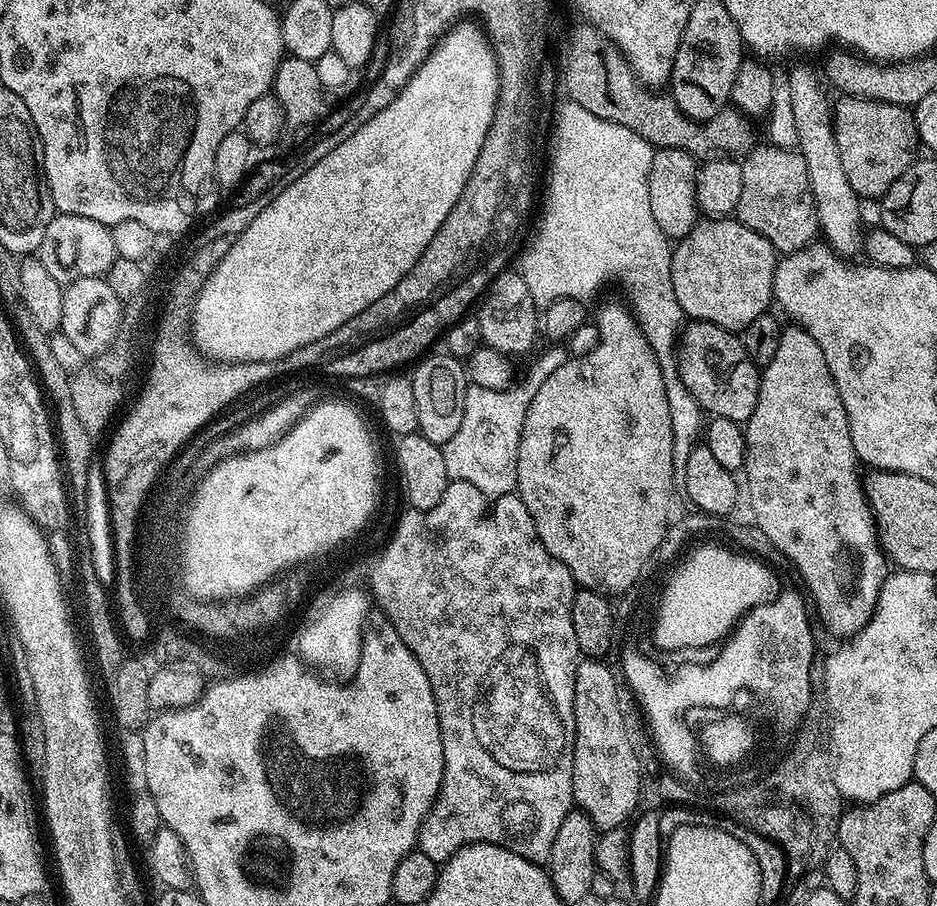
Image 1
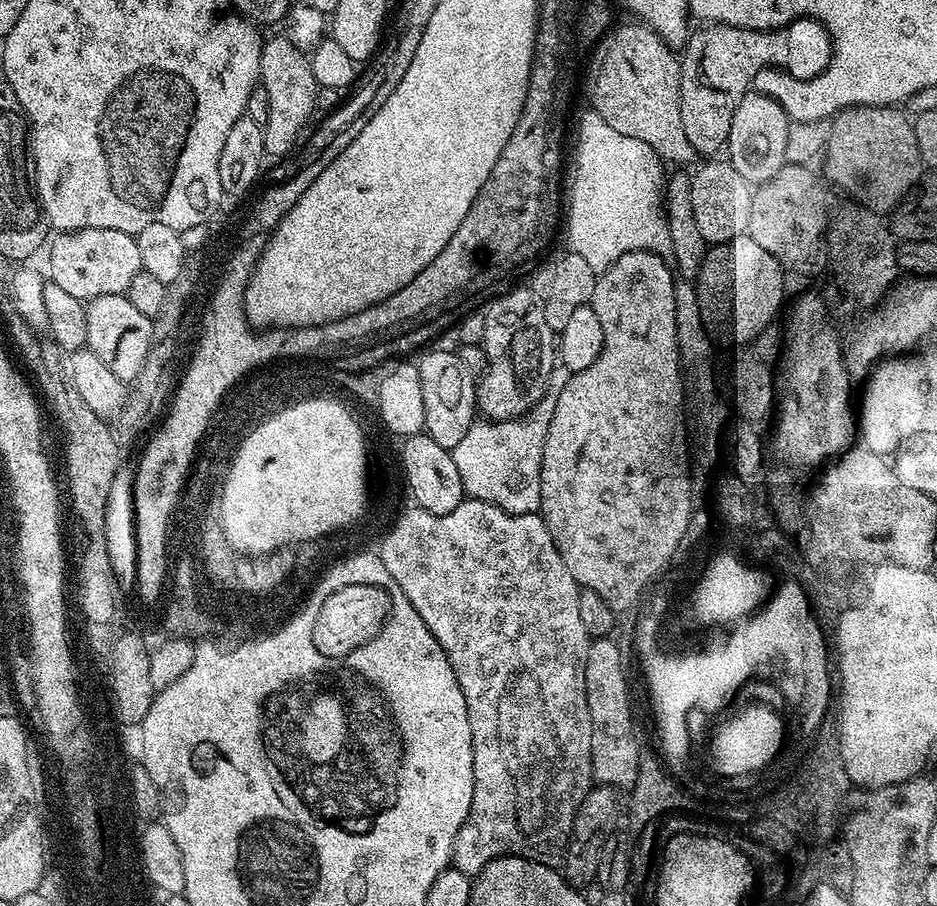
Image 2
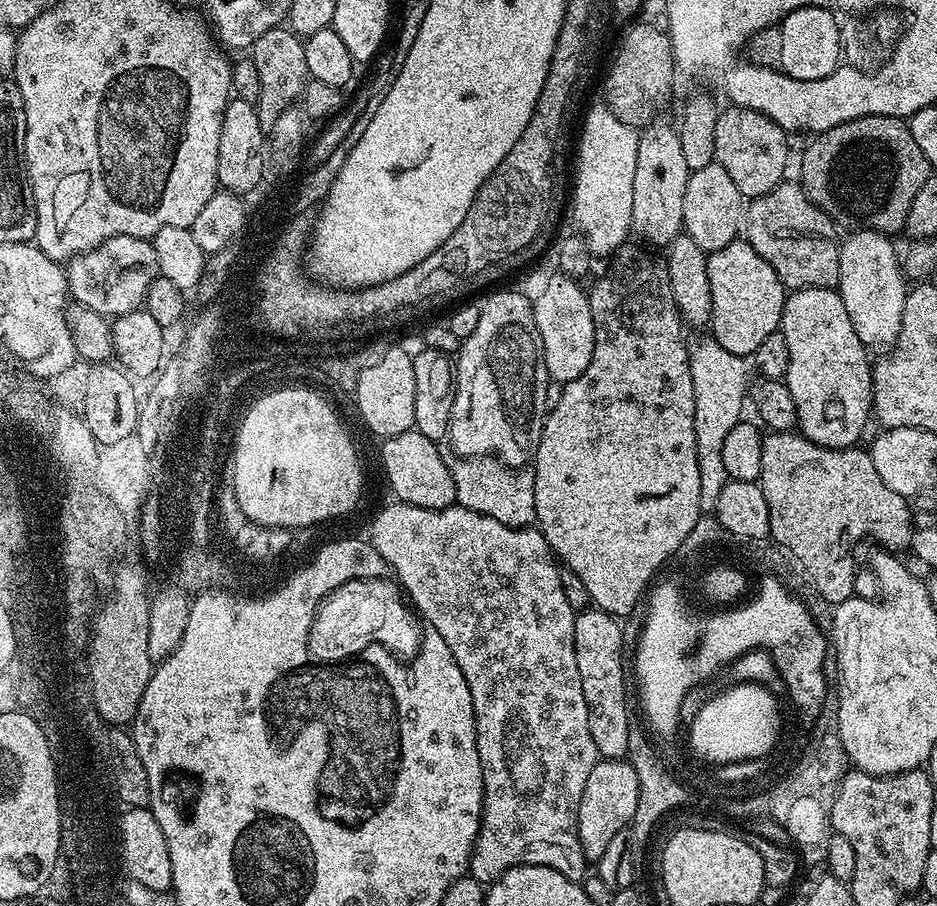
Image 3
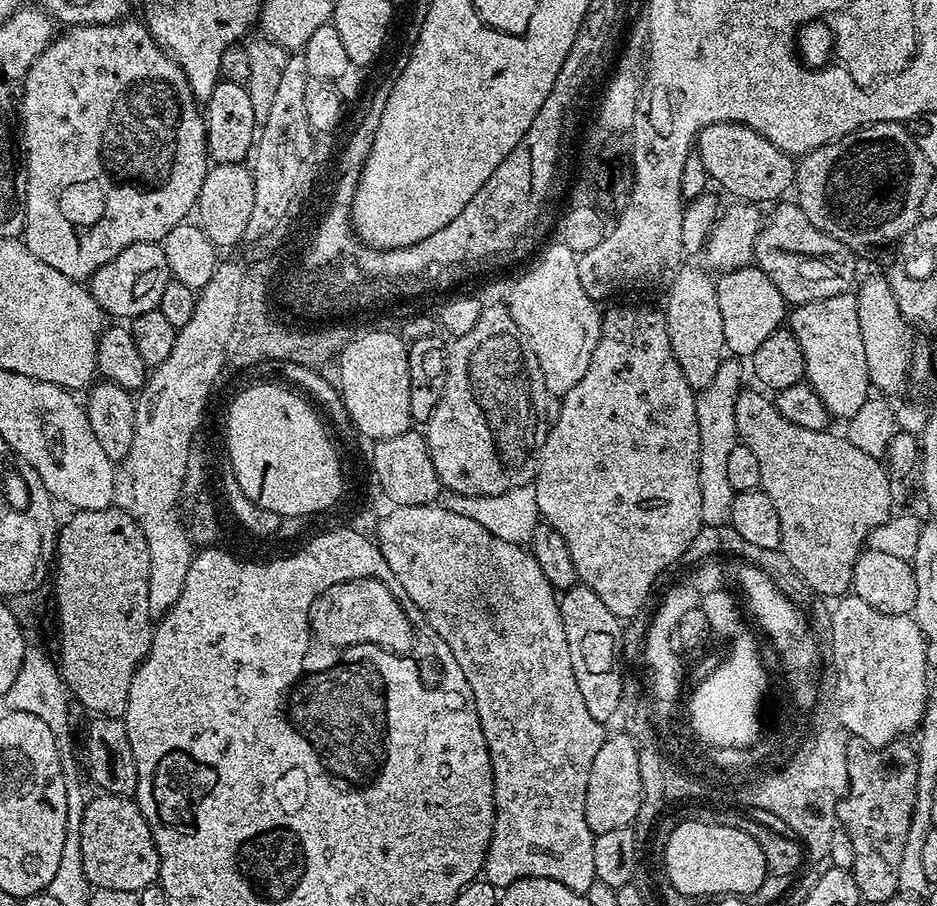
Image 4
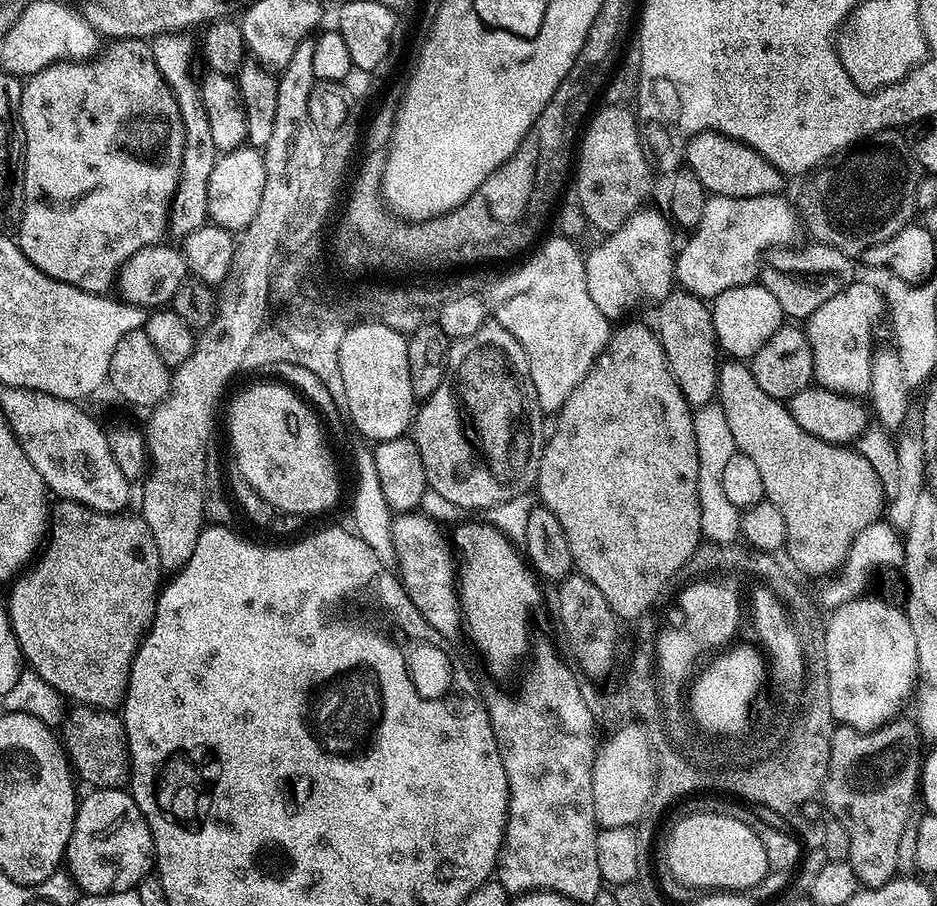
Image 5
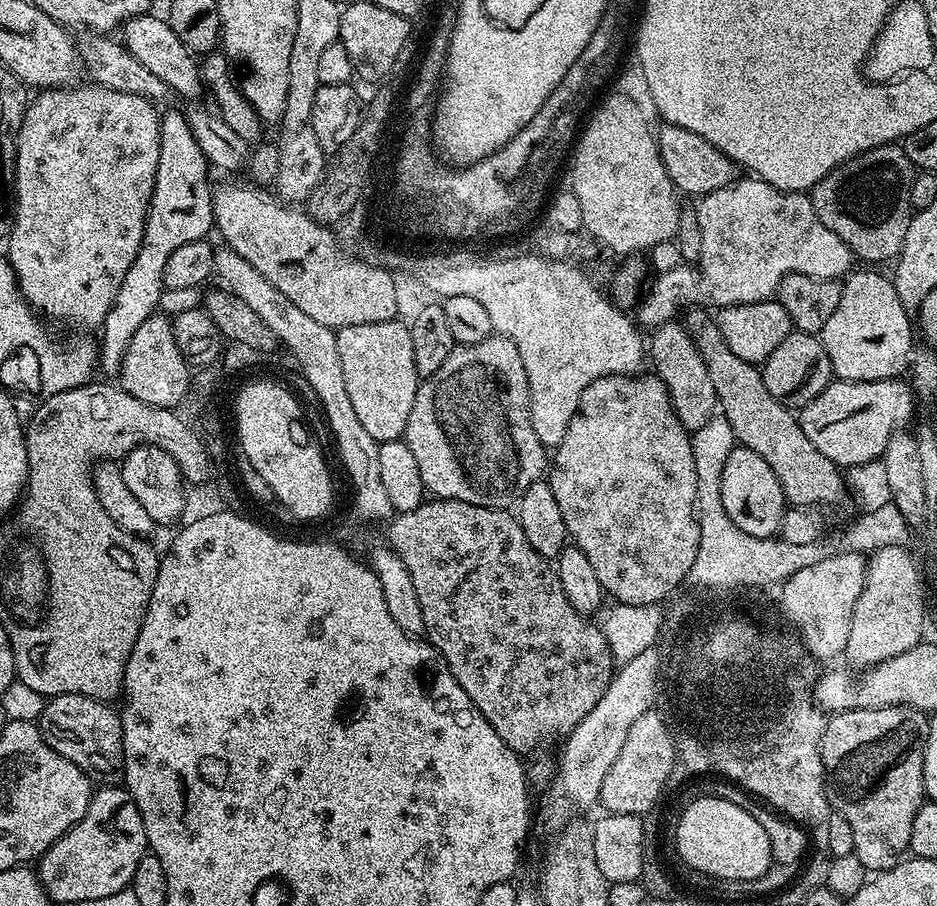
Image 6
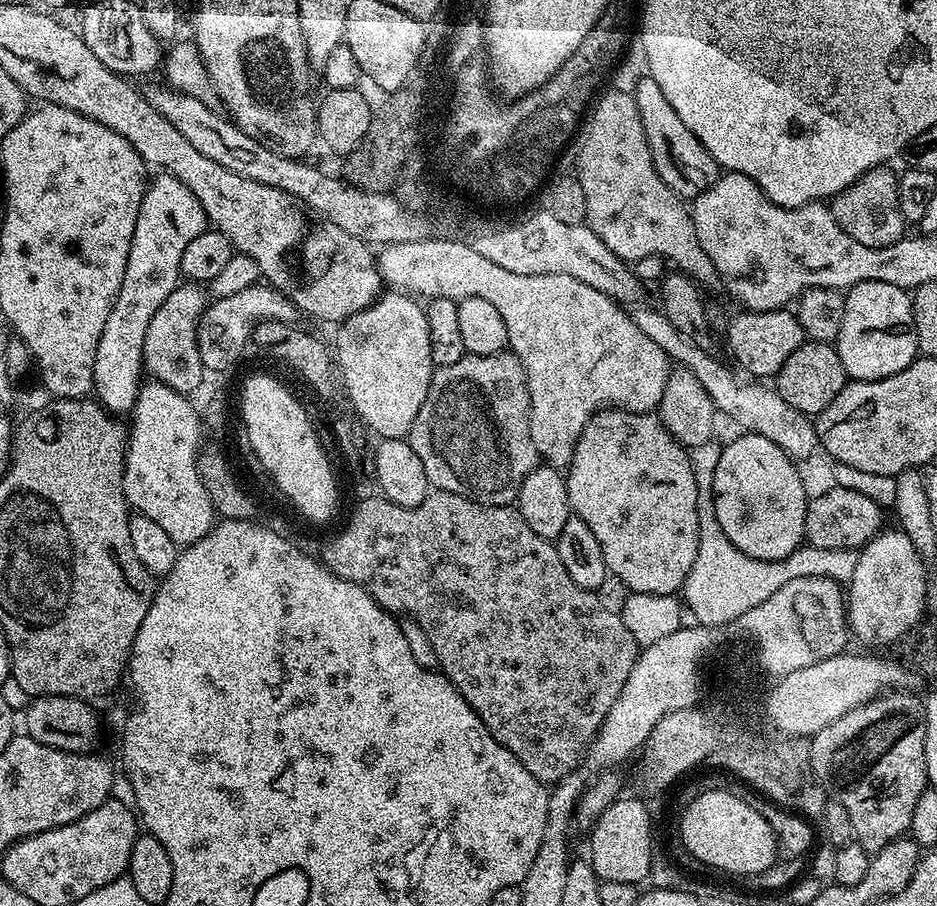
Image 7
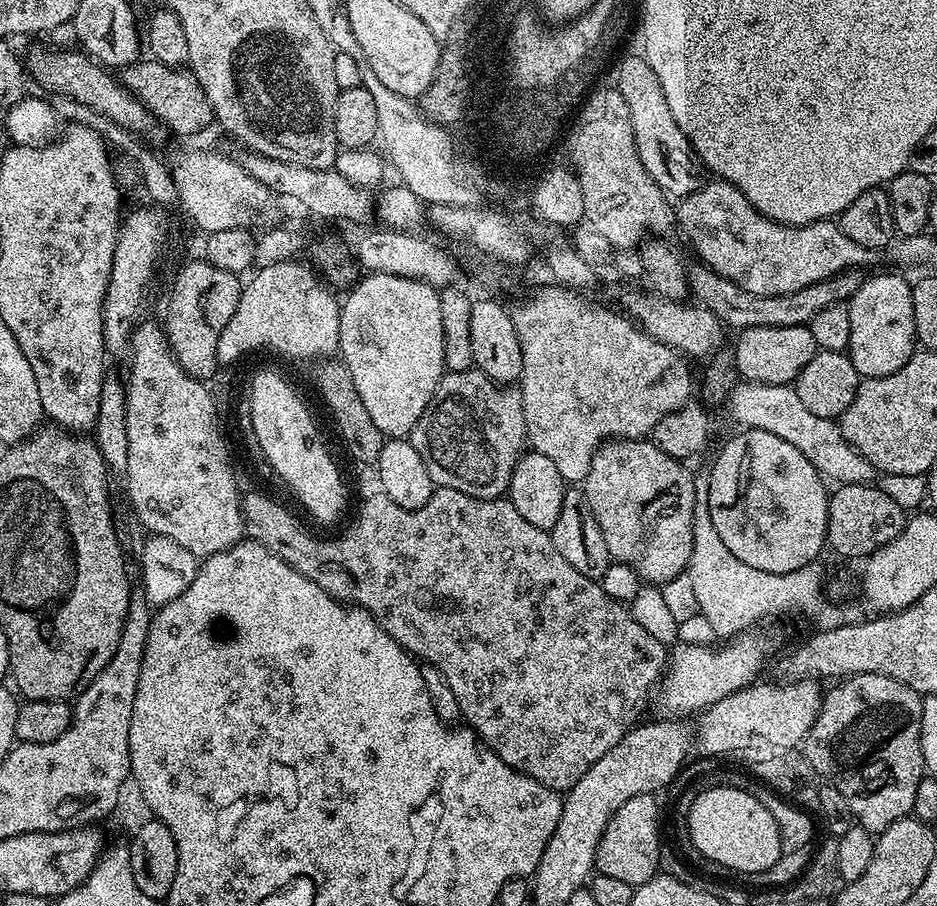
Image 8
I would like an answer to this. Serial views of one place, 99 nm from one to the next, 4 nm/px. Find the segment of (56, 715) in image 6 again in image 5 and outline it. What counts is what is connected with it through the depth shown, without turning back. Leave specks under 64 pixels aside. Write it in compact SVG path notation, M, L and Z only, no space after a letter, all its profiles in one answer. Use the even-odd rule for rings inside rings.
M89 704L73 707L58 728L58 740L72 765L73 773L81 781L97 788L124 788L132 774L132 759L128 753L128 735L124 721L115 711L92 708Z

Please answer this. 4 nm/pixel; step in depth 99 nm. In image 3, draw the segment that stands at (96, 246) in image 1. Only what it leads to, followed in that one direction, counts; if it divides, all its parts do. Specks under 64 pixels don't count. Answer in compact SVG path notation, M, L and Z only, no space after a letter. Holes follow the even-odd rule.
M133 236L106 238L106 242L102 242L94 250L75 256L66 264L71 299L79 307L89 308L109 318L137 311L150 290L150 282L156 279L159 271L151 239Z

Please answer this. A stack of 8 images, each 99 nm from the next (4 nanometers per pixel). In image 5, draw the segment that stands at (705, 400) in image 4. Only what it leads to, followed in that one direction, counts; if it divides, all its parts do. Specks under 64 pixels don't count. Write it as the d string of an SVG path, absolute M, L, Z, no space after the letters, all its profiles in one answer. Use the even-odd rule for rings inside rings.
M713 402L695 409L694 442L698 442L698 502L700 503L700 535L709 545L728 546L741 539L741 509L732 505L726 498L722 486L722 473L730 458L734 458L736 443L734 434L730 434L730 426L726 423L726 414L722 414L719 403Z

